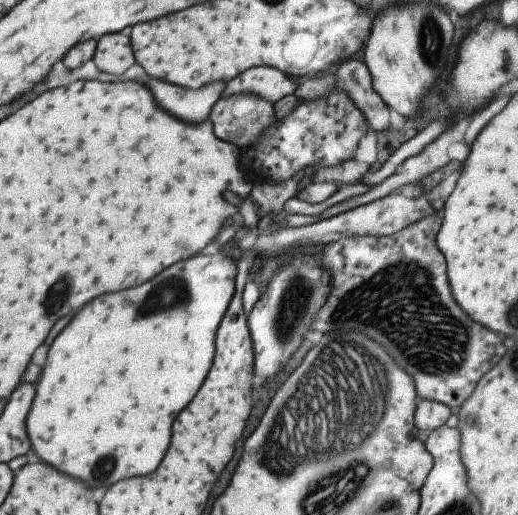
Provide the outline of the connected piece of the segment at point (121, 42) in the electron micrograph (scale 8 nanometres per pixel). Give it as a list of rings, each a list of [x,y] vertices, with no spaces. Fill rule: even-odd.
[[[107,33],[97,39],[97,49],[93,63],[99,71],[121,75],[133,65],[133,53],[129,47],[129,37],[123,33]]]

